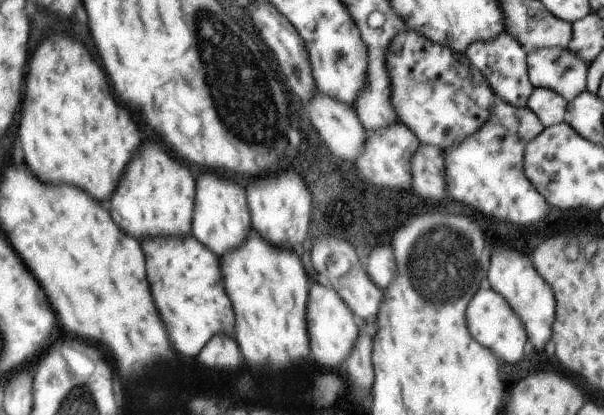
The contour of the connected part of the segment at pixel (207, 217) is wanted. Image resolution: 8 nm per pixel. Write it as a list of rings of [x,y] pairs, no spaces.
[[[212,172],[198,174],[198,206],[194,206],[192,236],[198,242],[206,242],[206,246],[210,246],[210,250],[214,250],[218,256],[236,248],[242,238],[246,238],[246,232],[250,228],[251,216],[248,216],[246,202],[248,198],[244,198],[244,190],[238,184]]]

